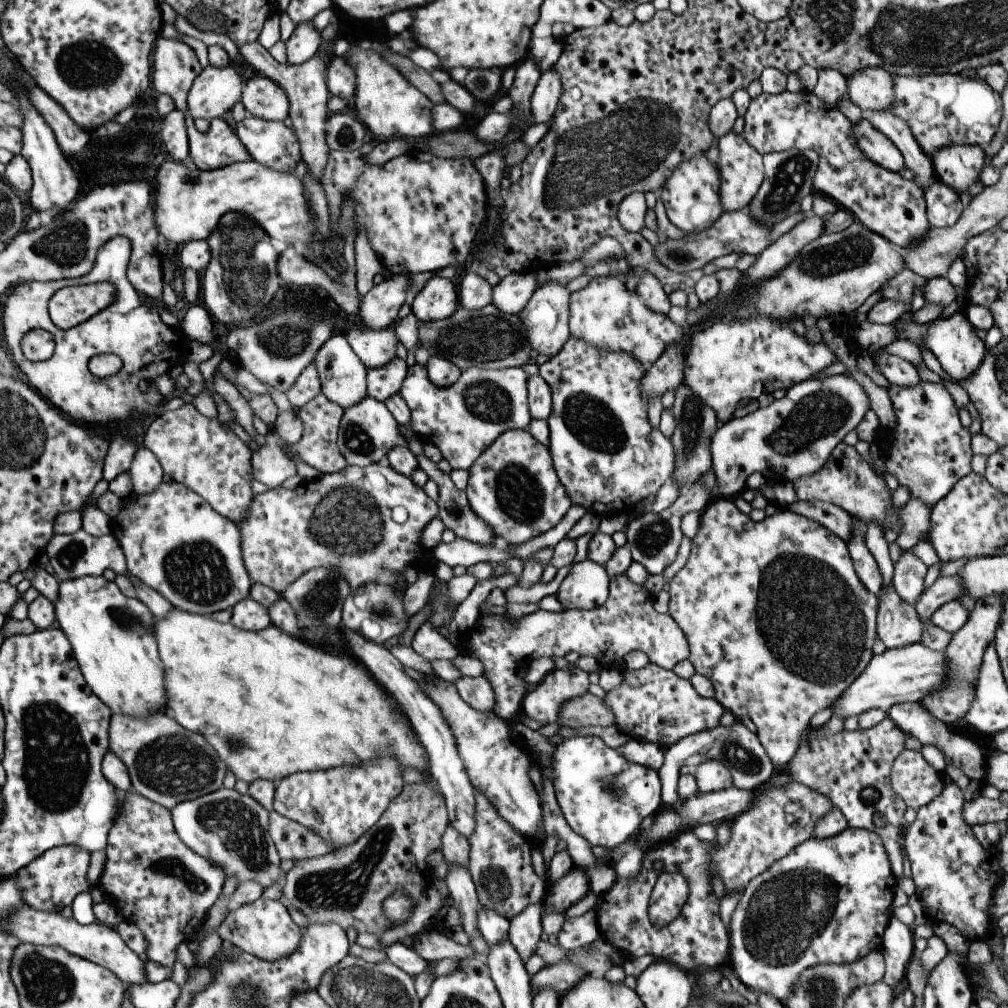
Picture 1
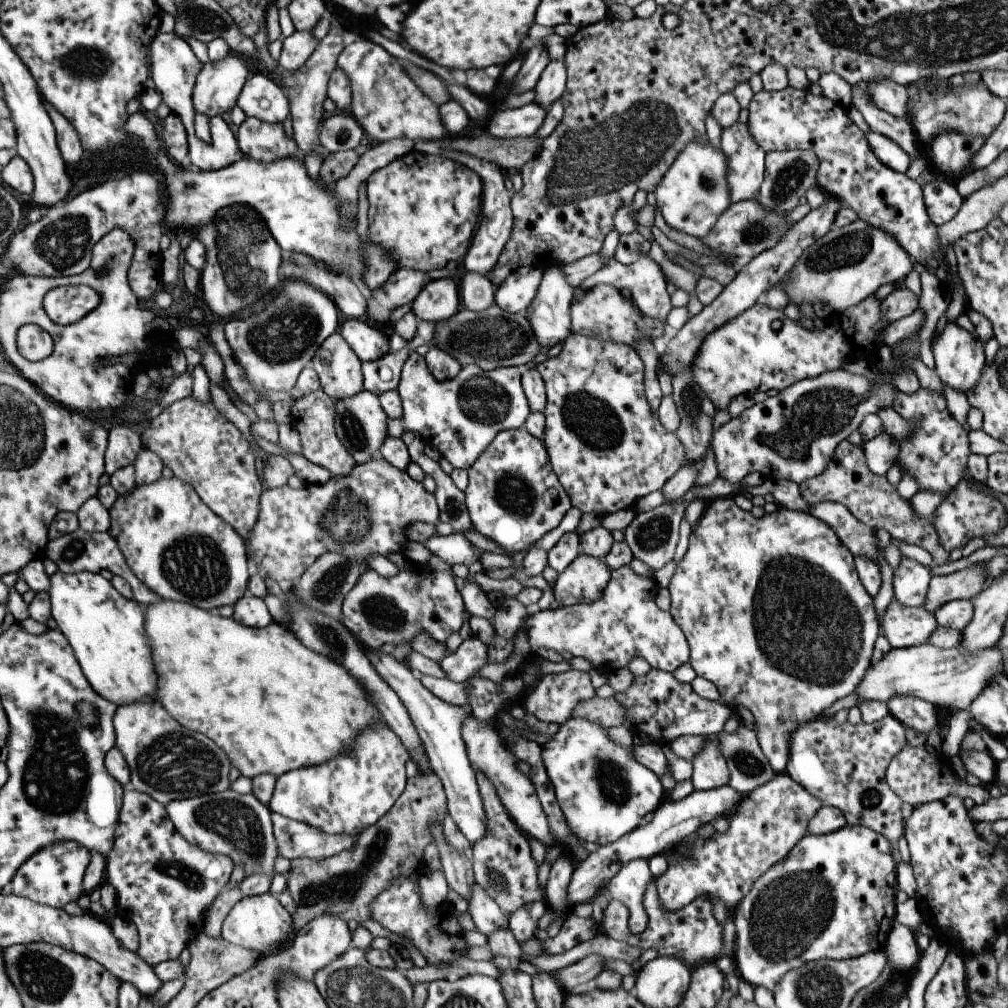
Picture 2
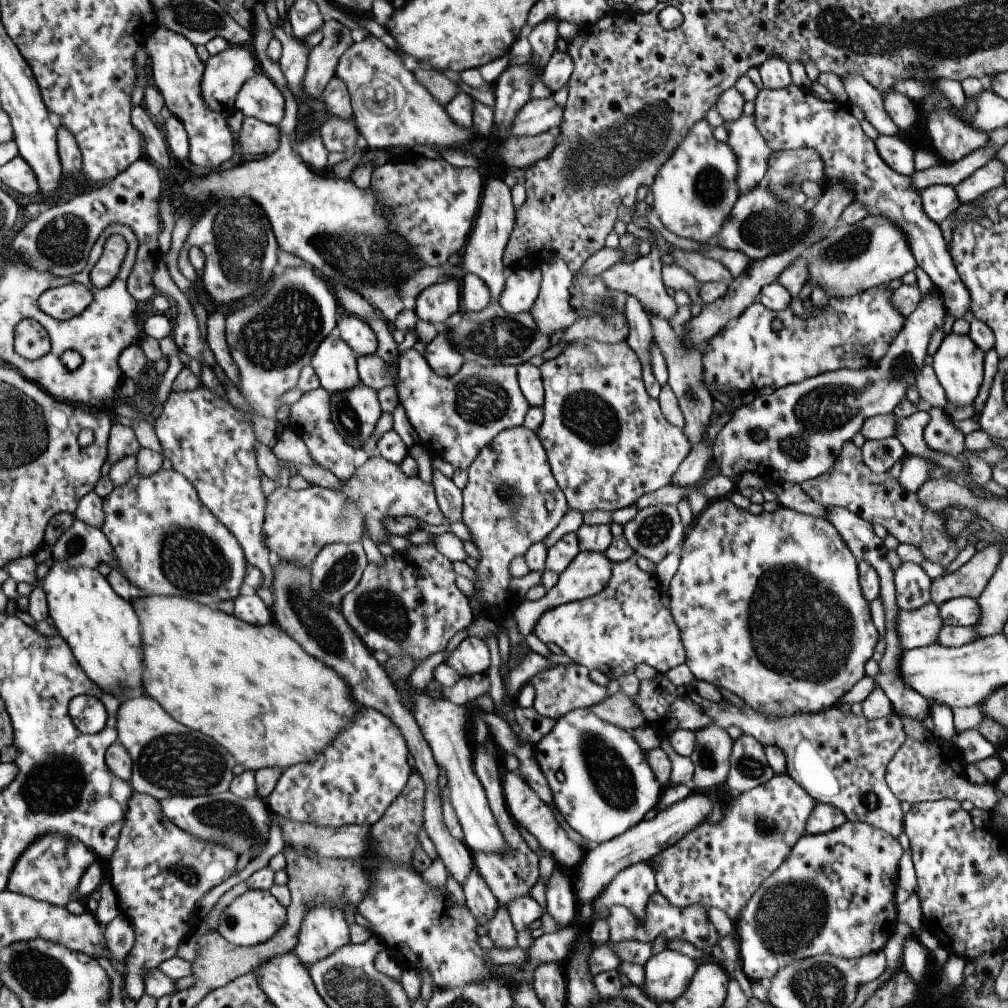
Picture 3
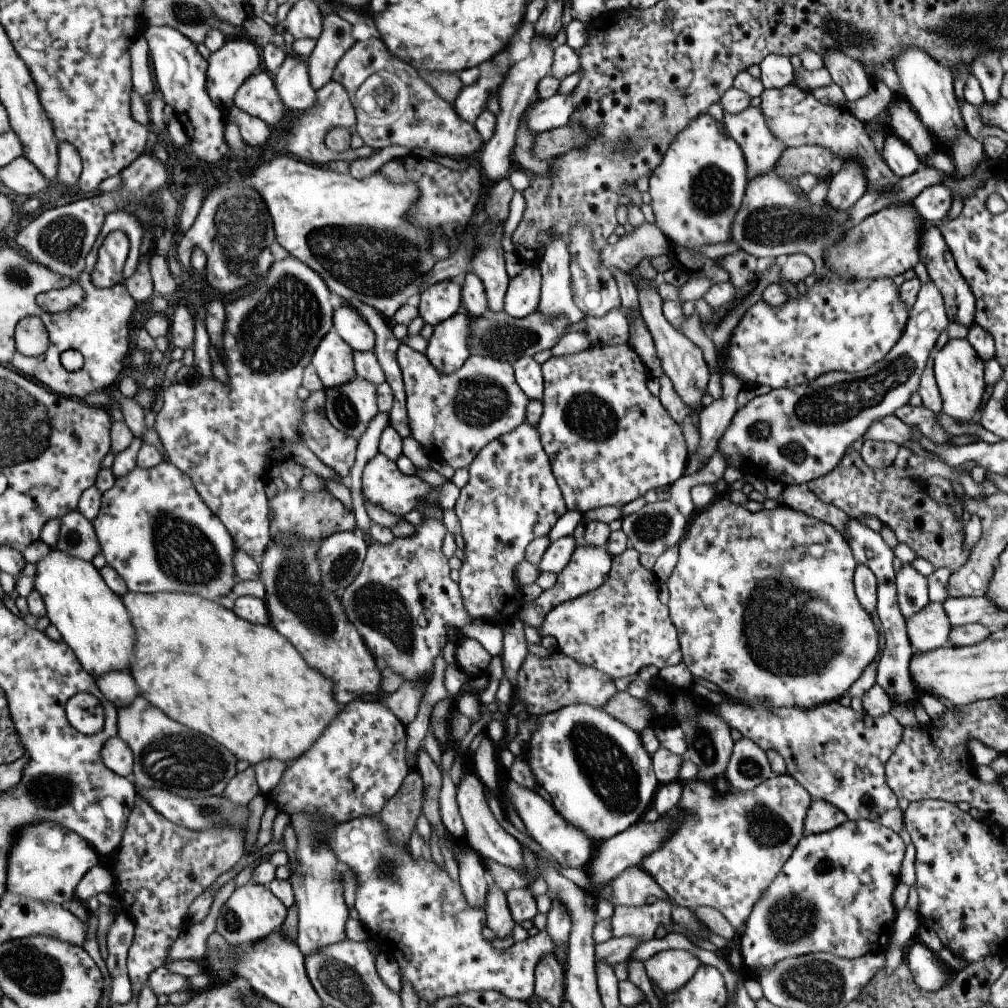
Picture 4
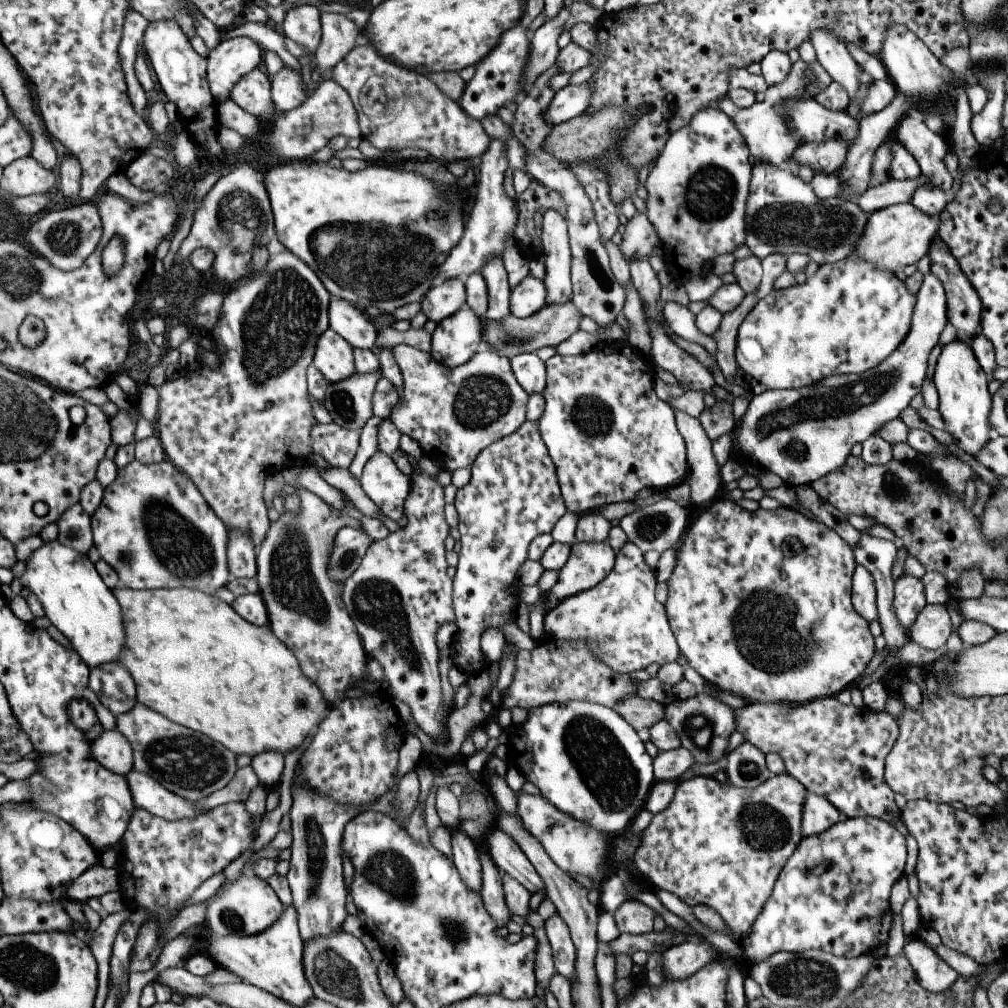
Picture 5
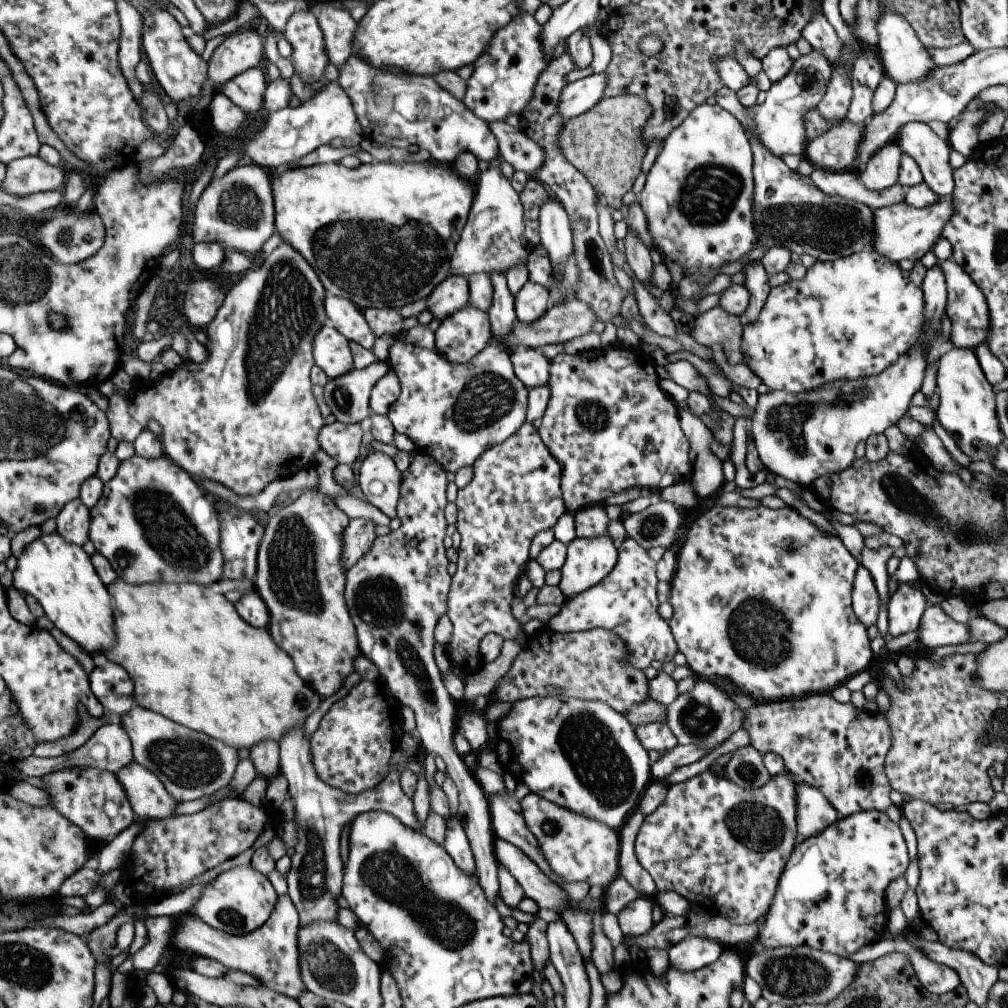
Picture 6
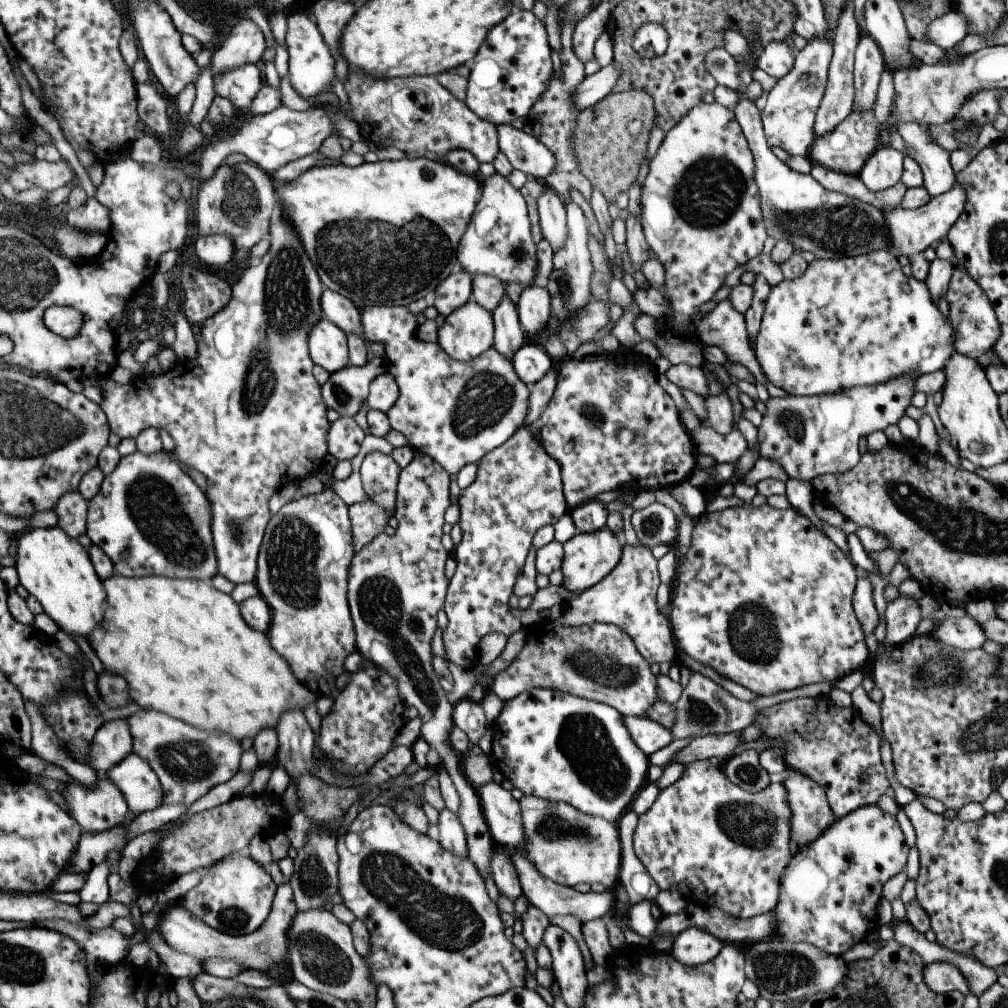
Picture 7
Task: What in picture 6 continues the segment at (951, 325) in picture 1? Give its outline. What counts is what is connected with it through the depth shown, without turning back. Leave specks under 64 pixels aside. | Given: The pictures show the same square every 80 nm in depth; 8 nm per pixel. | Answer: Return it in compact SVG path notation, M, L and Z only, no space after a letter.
M951 347L938 358L936 370L937 394L939 402L934 410L936 419L951 436L953 442L972 461L987 460L1001 442L995 414L994 394L987 382L974 351L965 347Z

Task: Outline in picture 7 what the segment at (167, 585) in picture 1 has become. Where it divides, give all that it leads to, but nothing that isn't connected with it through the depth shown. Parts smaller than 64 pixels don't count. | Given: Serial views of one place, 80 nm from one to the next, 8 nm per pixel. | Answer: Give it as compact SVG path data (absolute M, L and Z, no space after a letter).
M161 450L155 454L144 455L135 452L129 456L120 457L117 466L110 475L104 476L99 487L99 492L86 502L86 529L84 534L89 537L91 544L98 546L112 562L115 575L122 577L145 577L151 574L163 575L169 578L197 579L200 581L209 580L213 575L217 574L217 561L213 552L212 536L211 536L211 511L209 501L206 499L205 492L197 486L196 482L187 474L184 467L171 456Z

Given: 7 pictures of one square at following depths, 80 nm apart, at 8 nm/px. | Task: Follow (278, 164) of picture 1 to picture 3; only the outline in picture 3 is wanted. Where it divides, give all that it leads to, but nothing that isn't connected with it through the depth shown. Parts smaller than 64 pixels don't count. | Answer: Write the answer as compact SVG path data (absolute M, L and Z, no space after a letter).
M243 117L235 134L239 154L272 154L278 147L277 125L270 125L253 117Z

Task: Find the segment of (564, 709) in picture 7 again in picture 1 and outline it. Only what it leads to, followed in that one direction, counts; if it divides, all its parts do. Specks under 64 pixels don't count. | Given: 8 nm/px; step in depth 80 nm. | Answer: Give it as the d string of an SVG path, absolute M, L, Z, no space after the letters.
M571 737L554 746L550 759L551 782L554 795L569 828L584 838L590 846L606 849L619 847L635 831L645 816L654 815L662 808L661 778L658 771L625 760L615 749L607 747L599 737Z

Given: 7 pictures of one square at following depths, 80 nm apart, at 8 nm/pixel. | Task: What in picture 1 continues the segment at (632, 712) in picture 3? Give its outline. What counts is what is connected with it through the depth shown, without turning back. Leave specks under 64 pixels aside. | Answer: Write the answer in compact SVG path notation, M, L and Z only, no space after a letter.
M588 692L569 698L557 713L558 724L569 728L583 726L609 726L614 724L614 716L603 701Z

